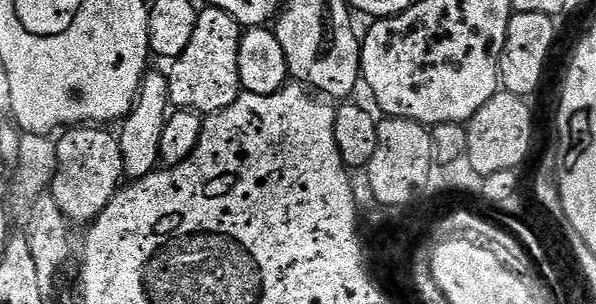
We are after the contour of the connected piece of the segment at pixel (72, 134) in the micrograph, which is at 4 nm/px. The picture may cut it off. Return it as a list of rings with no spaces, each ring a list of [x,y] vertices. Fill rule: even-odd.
[[[79,125],[61,132],[58,142],[58,168],[52,184],[56,205],[71,224],[89,225],[120,190],[122,158],[120,145],[102,125]]]

